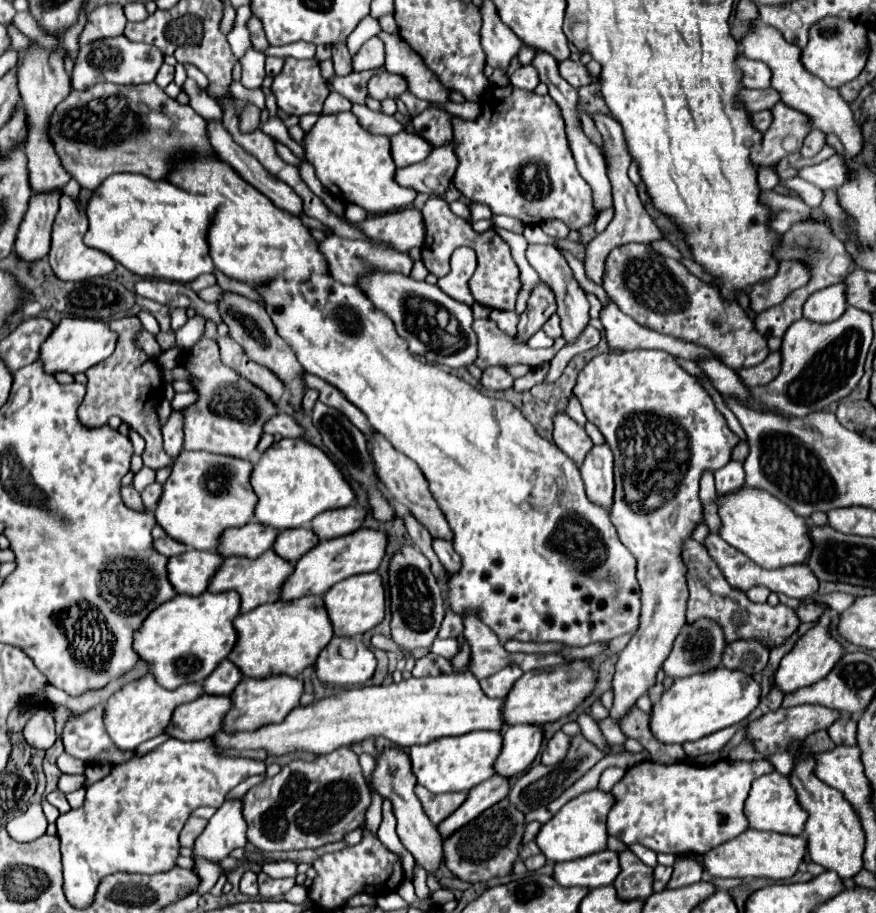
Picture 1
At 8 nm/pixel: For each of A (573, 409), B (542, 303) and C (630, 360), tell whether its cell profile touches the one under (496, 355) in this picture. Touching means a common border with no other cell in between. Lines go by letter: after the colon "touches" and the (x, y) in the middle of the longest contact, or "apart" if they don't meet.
A: apart
B: touches (517, 342)
C: apart

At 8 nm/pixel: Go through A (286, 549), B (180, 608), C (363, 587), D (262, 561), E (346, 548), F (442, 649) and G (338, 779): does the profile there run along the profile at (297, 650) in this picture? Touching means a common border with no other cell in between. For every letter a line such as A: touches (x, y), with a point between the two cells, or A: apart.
A: apart
B: touches (235, 633)
C: touches (327, 616)
D: touches (259, 606)
E: touches (300, 597)
F: apart
G: apart

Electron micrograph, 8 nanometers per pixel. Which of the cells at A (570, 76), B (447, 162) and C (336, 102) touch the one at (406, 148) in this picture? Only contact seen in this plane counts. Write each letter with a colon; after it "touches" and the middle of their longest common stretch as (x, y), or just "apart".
A: apart
B: touches (417, 162)
C: apart

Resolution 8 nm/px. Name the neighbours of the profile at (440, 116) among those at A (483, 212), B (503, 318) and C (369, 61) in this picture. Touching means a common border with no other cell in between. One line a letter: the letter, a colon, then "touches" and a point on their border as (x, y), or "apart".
A: apart
B: apart
C: apart

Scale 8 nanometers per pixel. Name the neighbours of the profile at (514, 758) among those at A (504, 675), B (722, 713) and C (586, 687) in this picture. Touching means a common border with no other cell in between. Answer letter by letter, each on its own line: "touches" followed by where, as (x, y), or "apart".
A: apart
B: apart
C: touches (525, 723)

